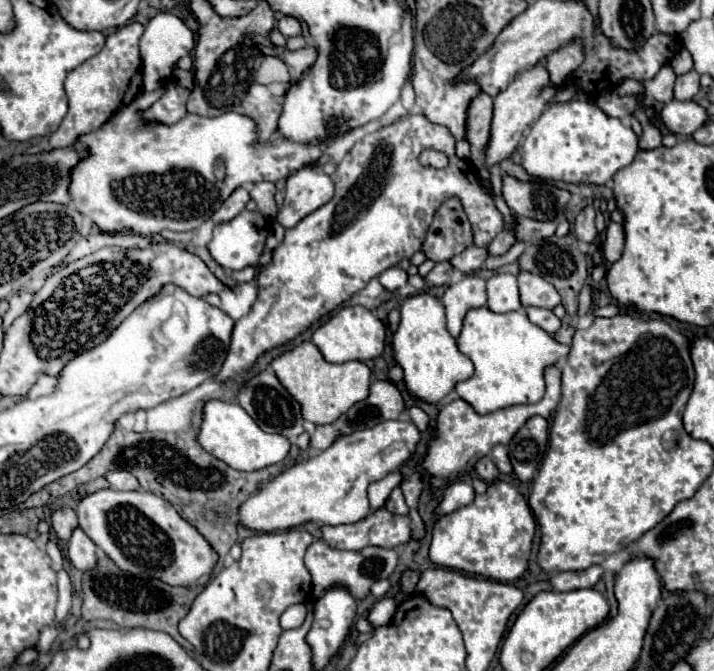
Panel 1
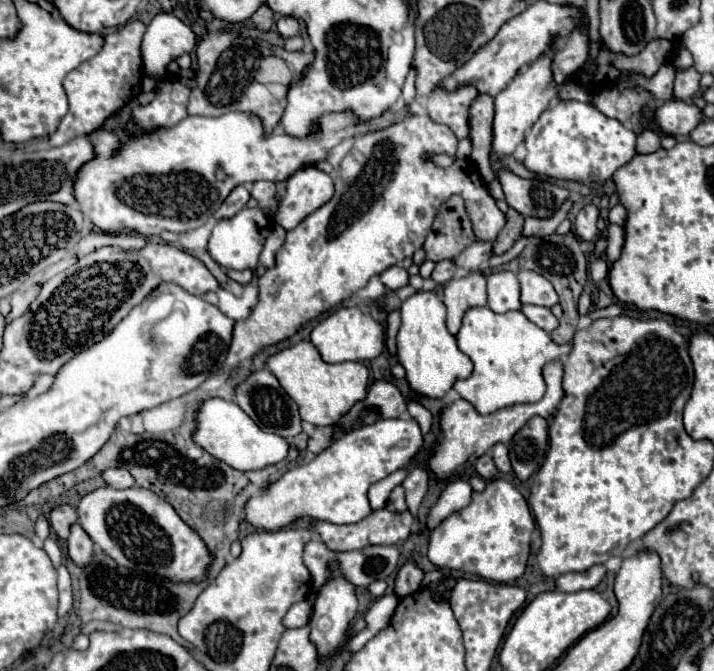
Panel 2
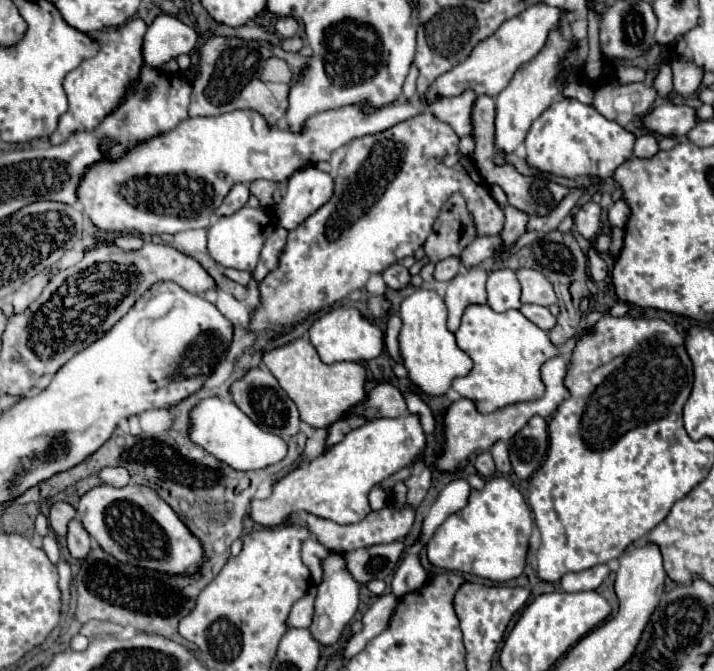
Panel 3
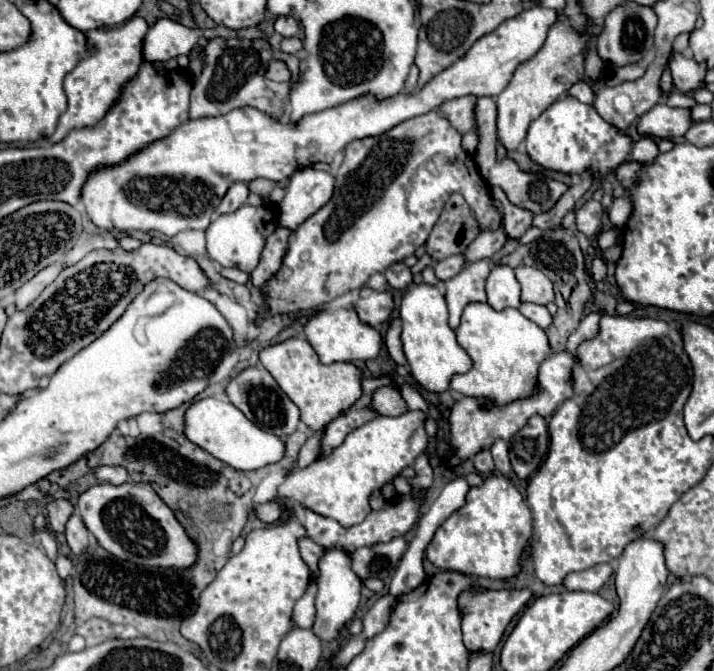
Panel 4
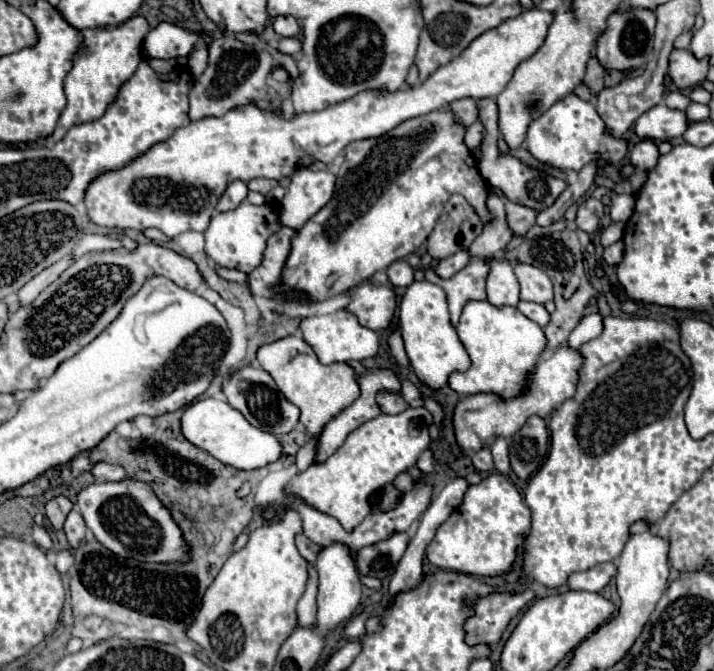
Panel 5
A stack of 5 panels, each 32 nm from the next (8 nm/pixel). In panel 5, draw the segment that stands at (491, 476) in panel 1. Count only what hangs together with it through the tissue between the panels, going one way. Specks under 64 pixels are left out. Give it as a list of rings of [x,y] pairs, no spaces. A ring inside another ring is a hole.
[[[482,448],[480,452],[472,454],[472,462],[474,462],[474,468],[482,474],[490,474],[494,470],[494,462],[492,462],[492,454],[490,454],[490,448]]]

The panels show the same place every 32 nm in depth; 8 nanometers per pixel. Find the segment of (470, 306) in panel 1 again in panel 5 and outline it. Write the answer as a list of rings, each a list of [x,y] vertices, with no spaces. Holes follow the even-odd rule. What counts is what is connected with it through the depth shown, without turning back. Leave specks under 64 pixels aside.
[[[470,260],[470,264],[462,268],[456,276],[438,282],[444,288],[448,298],[452,326],[458,324],[462,308],[470,300],[486,300],[484,282],[488,278],[488,272],[490,272],[488,260]]]

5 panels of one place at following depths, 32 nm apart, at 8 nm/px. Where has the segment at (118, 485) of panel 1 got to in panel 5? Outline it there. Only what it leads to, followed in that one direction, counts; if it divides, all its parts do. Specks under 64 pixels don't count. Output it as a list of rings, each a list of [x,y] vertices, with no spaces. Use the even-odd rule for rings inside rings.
[[[106,462],[94,464],[92,474],[94,474],[94,478],[98,482],[120,482],[120,480],[126,480],[124,468],[116,466],[116,464],[106,464]]]

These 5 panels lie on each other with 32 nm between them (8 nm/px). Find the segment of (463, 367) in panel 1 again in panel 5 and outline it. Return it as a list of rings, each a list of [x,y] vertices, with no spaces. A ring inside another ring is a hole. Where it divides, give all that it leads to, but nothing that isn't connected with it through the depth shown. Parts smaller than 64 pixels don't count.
[[[426,280],[412,282],[408,286],[400,304],[400,328],[410,366],[414,368],[418,380],[424,382],[428,388],[440,390],[448,386],[448,378],[452,372],[466,372],[470,368],[468,354],[450,324],[446,294],[440,286]]]

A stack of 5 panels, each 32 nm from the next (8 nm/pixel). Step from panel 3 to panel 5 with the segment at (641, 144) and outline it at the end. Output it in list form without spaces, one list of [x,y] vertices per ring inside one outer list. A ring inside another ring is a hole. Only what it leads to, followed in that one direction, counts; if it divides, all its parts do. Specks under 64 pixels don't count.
[[[640,140],[632,152],[630,152],[630,162],[636,166],[634,176],[630,178],[630,186],[632,190],[638,190],[644,184],[644,176],[650,168],[654,168],[656,160],[658,160],[660,152],[656,148],[656,144],[652,140]]]

